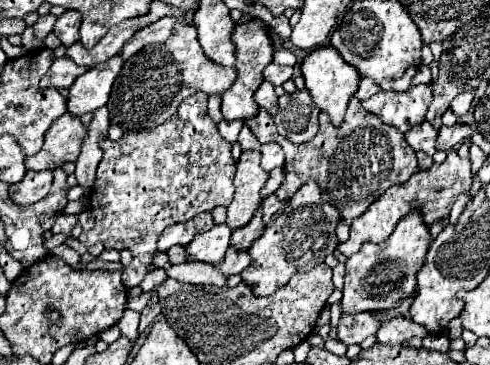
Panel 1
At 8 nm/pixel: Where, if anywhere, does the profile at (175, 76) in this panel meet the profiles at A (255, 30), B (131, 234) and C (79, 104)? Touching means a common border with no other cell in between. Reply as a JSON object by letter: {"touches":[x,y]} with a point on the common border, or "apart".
{"A":{"touches":[233,82]},"B":{"touches":[171,116]},"C":{"touches":[113,82]}}

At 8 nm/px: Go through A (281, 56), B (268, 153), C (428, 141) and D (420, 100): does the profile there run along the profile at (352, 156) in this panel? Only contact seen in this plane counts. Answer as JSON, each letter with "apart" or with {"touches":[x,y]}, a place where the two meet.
{"A":"apart","B":{"touches":[283,152]},"C":{"touches":[408,144]},"D":{"touches":[370,112]}}

